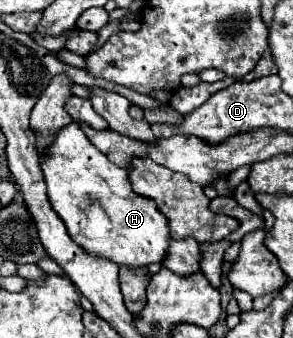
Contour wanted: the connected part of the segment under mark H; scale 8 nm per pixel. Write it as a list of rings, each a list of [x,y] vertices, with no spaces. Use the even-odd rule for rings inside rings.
[[[69,123],[57,131],[55,139],[41,151],[39,165],[45,175],[53,211],[63,219],[69,235],[83,249],[133,269],[161,263],[165,245],[171,239],[165,215],[157,211],[153,199],[133,195],[127,169],[113,165],[91,145],[77,123]]]

